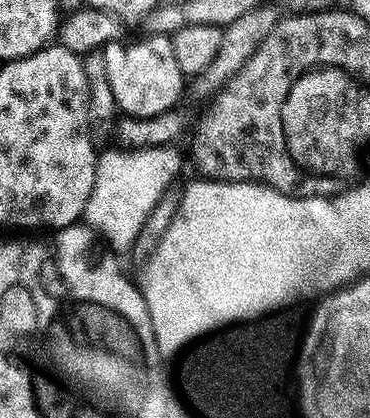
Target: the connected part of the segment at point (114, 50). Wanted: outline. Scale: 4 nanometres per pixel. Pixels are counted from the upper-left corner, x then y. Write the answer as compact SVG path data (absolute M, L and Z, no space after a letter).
M155 34L145 36L142 42L124 46L118 40L104 47L107 80L110 81L118 111L135 118L150 118L164 110L174 109L183 98L183 75L175 64L172 37Z

